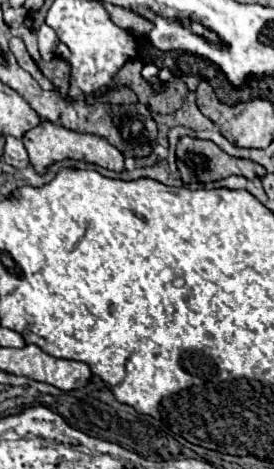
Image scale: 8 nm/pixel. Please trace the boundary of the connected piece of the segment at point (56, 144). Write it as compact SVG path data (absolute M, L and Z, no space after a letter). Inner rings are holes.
M41 119L41 123L33 129L29 129L25 135L23 135L23 145L29 153L29 159L31 159L31 165L43 173L53 161L61 161L61 159L77 159L77 161L85 161L85 163L95 163L95 165L101 165L101 167L107 167L107 169L113 169L113 171L123 171L123 153L111 145L105 137L99 137L99 135L85 135L85 133L77 133L77 131L71 131L71 129L65 129L63 125L59 123L51 123L47 119Z

